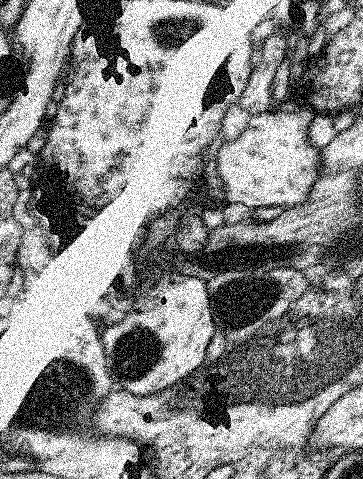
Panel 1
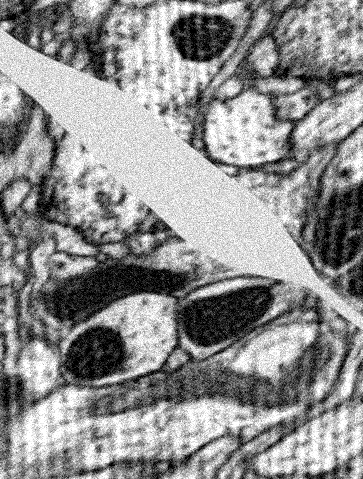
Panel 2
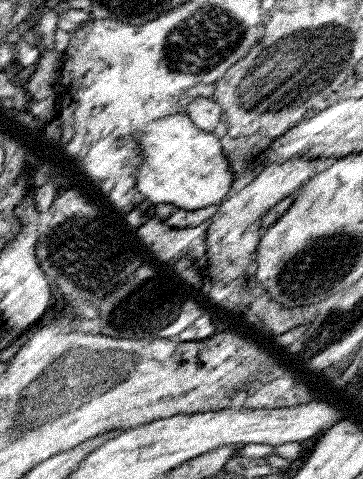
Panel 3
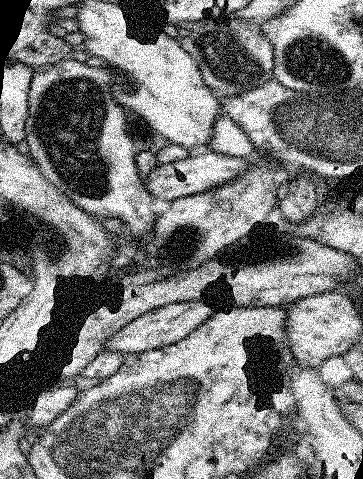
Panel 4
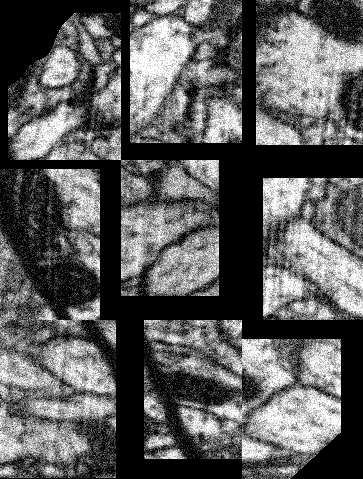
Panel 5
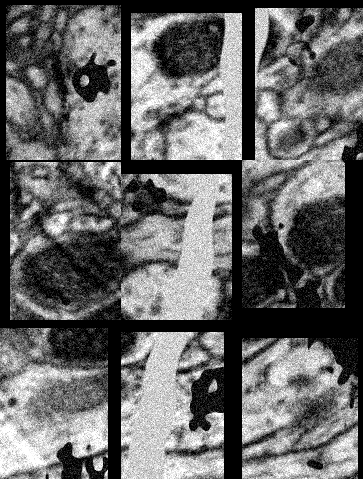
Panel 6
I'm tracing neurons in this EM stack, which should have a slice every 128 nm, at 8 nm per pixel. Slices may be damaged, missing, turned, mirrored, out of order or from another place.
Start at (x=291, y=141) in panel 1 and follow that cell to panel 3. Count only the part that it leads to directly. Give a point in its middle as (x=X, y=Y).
(x=180, y=166)

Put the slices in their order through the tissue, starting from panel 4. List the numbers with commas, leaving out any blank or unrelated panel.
4, 5, 3, 6, 2, 1

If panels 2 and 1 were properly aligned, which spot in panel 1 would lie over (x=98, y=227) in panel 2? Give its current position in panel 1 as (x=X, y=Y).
(x=109, y=183)

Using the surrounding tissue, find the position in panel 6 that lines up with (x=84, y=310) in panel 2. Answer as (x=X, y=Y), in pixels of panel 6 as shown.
(x=99, y=281)

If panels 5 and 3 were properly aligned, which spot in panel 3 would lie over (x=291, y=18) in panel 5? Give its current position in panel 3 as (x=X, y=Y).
(x=90, y=36)

